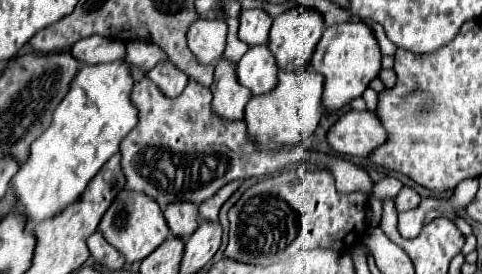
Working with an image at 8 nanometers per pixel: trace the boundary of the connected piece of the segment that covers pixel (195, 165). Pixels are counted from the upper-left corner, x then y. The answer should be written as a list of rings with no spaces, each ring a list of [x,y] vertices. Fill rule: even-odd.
[[[149,77],[133,85],[131,103],[139,111],[139,123],[121,141],[121,169],[127,189],[147,193],[165,209],[173,201],[201,203],[235,179],[271,175],[302,161],[323,163],[333,173],[341,195],[357,191],[373,195],[375,183],[363,167],[333,155],[305,151],[301,145],[265,151],[249,137],[245,119],[225,121],[211,109],[211,99],[211,89],[191,79],[179,97],[167,97]]]

